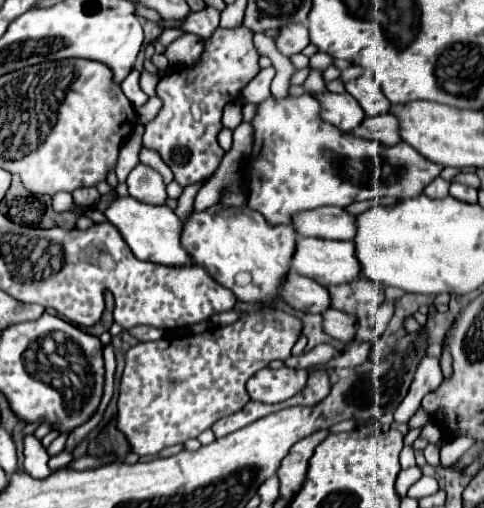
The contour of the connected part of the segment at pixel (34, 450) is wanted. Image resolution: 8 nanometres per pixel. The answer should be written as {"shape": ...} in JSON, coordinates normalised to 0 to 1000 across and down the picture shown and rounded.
{"shape":[[[70,856],[50,860],[50,927],[58,927],[66,939],[95,939],[103,935],[99,904],[95,884]]]}

